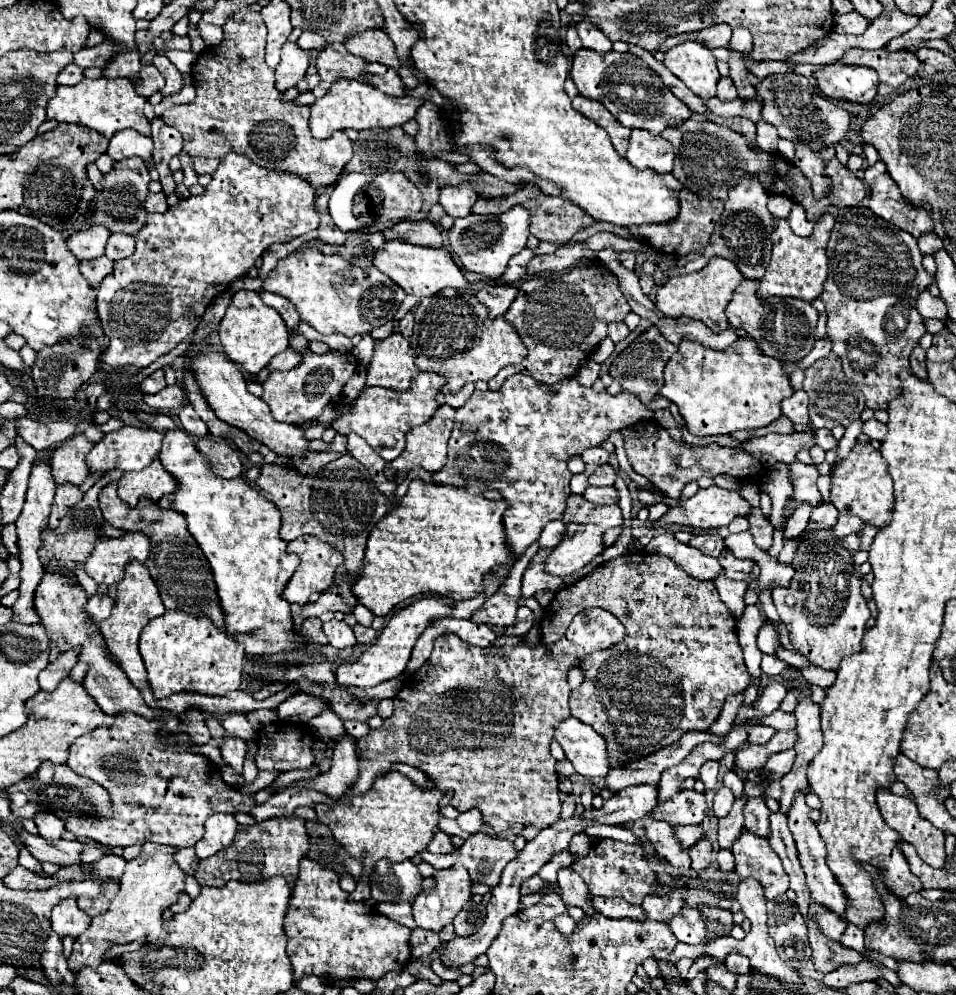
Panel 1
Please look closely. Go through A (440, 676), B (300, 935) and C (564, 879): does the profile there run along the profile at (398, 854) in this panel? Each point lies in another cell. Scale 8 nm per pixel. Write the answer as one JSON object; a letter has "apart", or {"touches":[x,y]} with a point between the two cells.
{"A":{"touches":[355,796]},"B":{"touches":[357,900]},"C":"apart"}

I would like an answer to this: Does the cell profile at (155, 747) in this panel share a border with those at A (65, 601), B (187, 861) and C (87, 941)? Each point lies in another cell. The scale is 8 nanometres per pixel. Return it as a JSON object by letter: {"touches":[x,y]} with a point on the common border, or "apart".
{"A":{"touches":[136,713]},"B":{"touches":[184,846]},"C":{"touches":[158,843]}}

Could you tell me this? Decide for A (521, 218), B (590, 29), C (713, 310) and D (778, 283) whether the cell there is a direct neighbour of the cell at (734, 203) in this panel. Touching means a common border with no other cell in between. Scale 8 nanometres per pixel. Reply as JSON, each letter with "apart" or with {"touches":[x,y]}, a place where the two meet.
{"A":"apart","B":"apart","C":{"touches":[723,257]},"D":{"touches":[770,251]}}

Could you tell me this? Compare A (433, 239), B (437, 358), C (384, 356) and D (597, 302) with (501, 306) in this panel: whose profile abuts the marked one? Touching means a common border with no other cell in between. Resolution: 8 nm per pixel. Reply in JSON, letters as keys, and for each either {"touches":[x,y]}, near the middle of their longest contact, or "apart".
{"A":"apart","B":{"touches":[485,307]},"C":"apart","D":{"touches":[511,302]}}

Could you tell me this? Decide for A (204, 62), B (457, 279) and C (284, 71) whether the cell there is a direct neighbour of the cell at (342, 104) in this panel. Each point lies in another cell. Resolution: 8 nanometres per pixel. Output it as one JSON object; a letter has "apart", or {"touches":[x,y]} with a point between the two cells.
{"A":{"touches":[314,135]},"B":"apart","C":"apart"}

